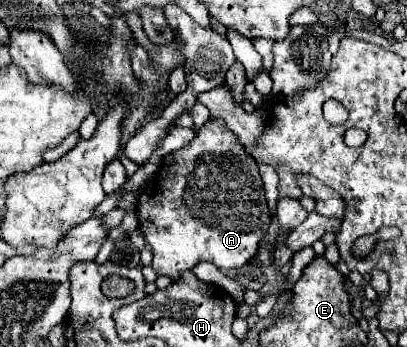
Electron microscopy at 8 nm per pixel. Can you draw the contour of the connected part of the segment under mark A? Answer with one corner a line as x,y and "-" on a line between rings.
210,119
194,131
196,137
188,145
162,159
158,173
144,183
136,199
138,231
152,247
152,267
158,275
168,275
170,279
178,279
182,271
192,269
202,261
210,261
222,271
244,267
256,255
256,245
266,235
270,225
270,211
266,205
258,163
252,155
248,155
240,139
226,127
224,119

